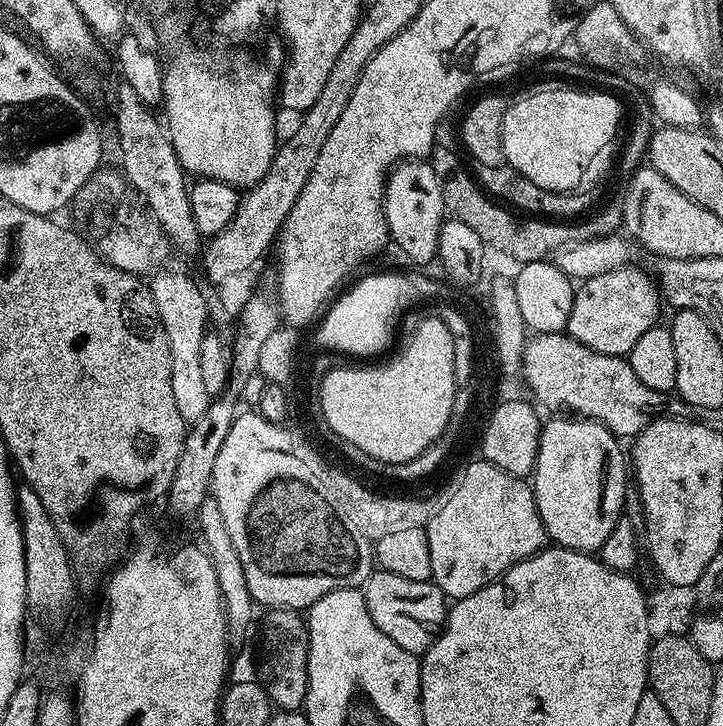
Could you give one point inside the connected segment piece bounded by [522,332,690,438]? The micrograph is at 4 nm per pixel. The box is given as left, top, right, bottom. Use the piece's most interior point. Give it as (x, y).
(566, 375)

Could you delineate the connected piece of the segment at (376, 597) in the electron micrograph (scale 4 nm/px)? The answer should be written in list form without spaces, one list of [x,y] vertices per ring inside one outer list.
[[[376,570],[362,586],[362,591],[370,618],[374,618],[378,630],[382,630],[386,638],[398,642],[402,650],[423,654],[440,635],[449,605],[442,589],[431,580],[410,582],[410,578],[398,578],[398,574]]]

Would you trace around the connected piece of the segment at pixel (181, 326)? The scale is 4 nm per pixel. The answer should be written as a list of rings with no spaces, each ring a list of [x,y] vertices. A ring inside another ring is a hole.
[[[164,272],[161,276],[155,276],[151,277],[153,280],[150,280],[150,287],[170,342],[170,386],[174,389],[174,403],[178,405],[178,414],[182,414],[184,421],[191,422],[206,414],[210,399],[209,381],[200,369],[202,338],[210,324],[206,298],[203,297],[201,285],[180,272]]]

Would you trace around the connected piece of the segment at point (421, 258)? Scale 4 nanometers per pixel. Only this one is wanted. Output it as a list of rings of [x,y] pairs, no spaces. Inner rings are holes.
[[[409,158],[387,173],[384,217],[391,243],[396,243],[414,263],[424,264],[427,260],[437,259],[438,234],[446,219],[446,209],[440,179],[434,174],[431,163],[420,158]]]

